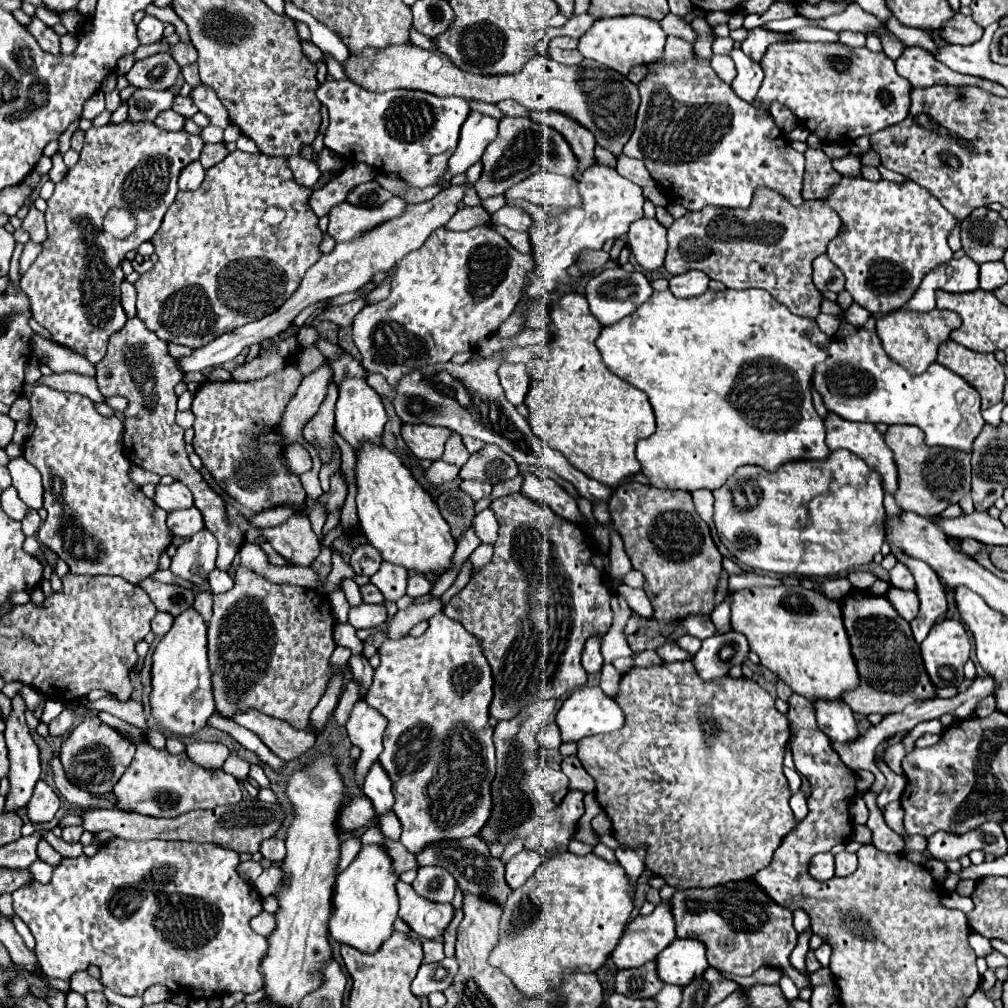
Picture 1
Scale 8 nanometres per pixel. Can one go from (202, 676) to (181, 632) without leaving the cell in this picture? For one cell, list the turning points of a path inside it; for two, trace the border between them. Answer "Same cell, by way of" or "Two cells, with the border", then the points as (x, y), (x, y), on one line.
Same cell, by way of (204, 677)

